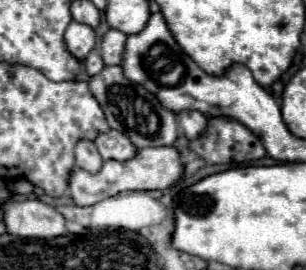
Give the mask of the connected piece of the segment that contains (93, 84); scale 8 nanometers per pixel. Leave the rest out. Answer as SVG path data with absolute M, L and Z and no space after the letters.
M106 65L98 75L90 77L88 85L90 85L92 95L100 103L108 125L112 129L124 133L126 137L130 137L130 141L134 141L134 145L138 145L140 149L174 145L174 141L178 137L176 115L162 109L162 105L158 105L158 99L152 93L148 93L142 85L132 83L126 77L122 77L122 67Z

